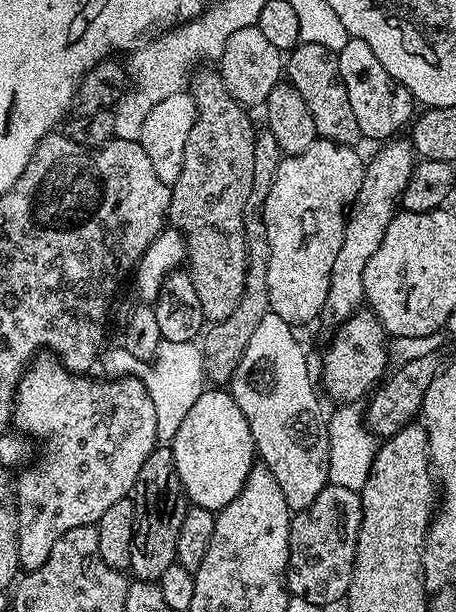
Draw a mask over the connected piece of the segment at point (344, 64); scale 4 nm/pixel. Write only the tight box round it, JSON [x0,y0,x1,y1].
[337,39,416,141]

